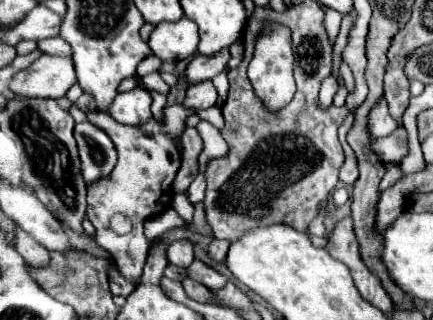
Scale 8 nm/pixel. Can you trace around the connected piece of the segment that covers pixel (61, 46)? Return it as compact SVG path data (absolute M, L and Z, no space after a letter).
M62 36L48 38L48 40L40 40L38 42L38 48L42 52L46 52L46 54L72 54L70 52L70 44Z

